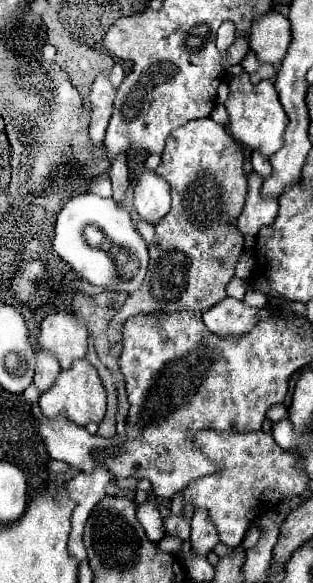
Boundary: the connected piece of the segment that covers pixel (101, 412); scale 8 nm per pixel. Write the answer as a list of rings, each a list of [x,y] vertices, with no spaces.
[[[81,358],[75,360],[75,364],[71,364],[69,370],[61,370],[55,384],[39,396],[39,406],[47,418],[65,416],[67,420],[79,426],[85,426],[89,422],[99,424],[105,416],[105,388],[101,384],[97,370],[85,358]]]

